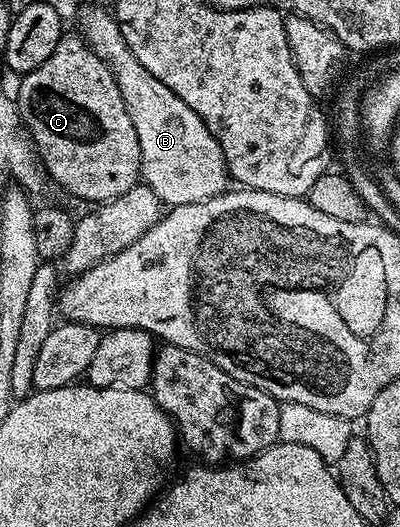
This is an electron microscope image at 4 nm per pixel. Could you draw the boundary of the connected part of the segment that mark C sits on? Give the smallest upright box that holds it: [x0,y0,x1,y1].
[17,33,141,205]

